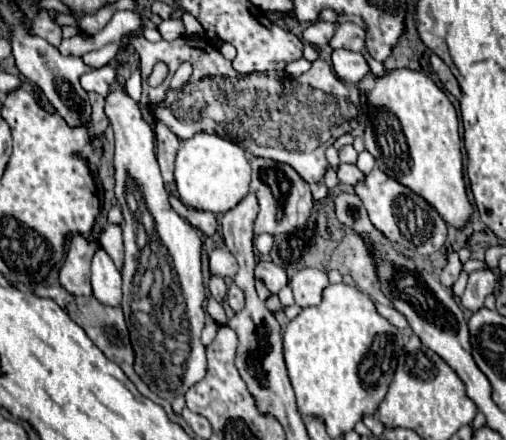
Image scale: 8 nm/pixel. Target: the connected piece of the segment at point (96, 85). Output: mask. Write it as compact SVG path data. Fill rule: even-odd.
M104 68L104 70L94 70L94 72L88 72L80 78L80 84L86 92L98 92L98 94L106 94L108 86L118 78L116 70L112 68Z

